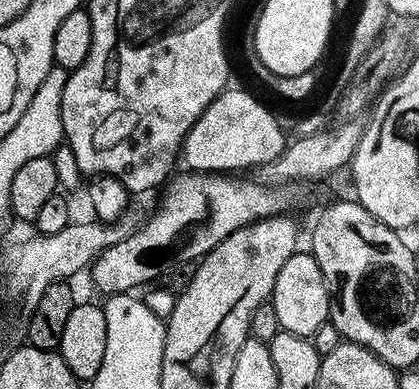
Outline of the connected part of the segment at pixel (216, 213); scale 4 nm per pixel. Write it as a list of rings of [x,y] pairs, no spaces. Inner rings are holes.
[[[189,171],[187,175],[176,174],[167,181],[163,189],[165,208],[157,207],[128,238],[110,246],[93,260],[90,273],[92,272],[92,280],[96,283],[98,291],[104,292],[103,294],[128,294],[133,290],[143,289],[154,282],[151,280],[160,276],[162,278],[174,267],[180,266],[176,264],[203,259],[203,256],[218,242],[224,241],[234,230],[244,228],[253,220],[265,220],[270,216],[283,216],[291,213],[293,211],[291,208],[300,200],[299,194],[294,190],[295,187],[262,184],[256,178],[231,180],[234,178],[228,174],[209,174],[201,171]]]

